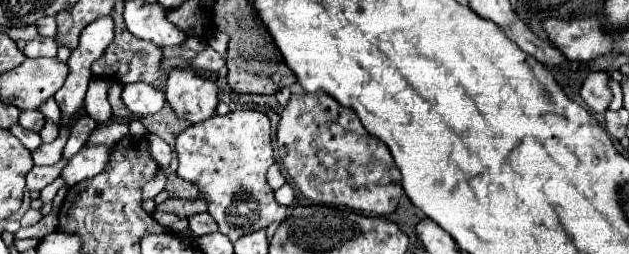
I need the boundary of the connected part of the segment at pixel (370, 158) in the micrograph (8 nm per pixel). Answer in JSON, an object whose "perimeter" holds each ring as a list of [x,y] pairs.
{"perimeter":[[[292,93],[292,99],[284,107],[278,123],[276,143],[278,143],[278,155],[284,163],[286,173],[292,177],[300,193],[312,203],[348,207],[348,209],[360,211],[360,215],[390,215],[394,213],[398,199],[404,193],[400,187],[400,171],[396,169],[388,147],[380,143],[376,137],[372,137],[370,133],[366,133],[360,119],[352,111],[340,107],[336,99],[332,99],[330,95]]]}

